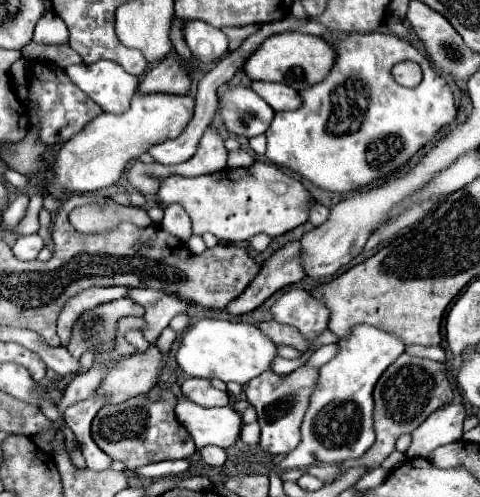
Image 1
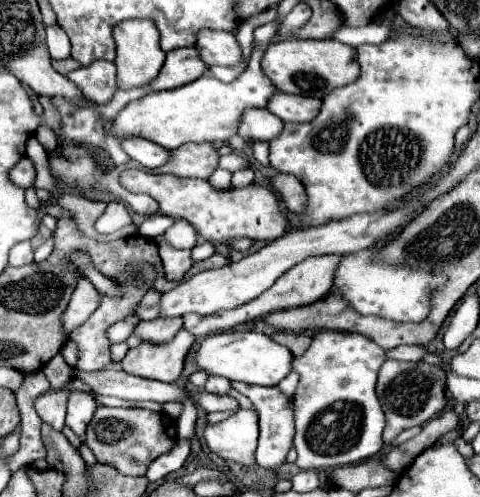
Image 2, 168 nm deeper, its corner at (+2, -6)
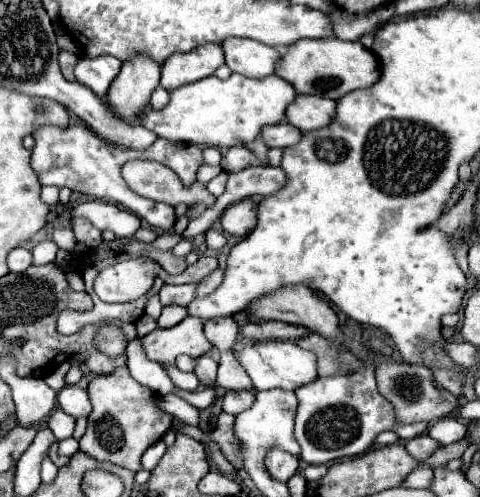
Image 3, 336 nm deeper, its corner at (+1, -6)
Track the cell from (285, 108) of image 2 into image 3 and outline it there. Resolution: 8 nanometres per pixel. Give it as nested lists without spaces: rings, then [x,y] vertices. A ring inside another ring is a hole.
[[[300,94],[296,96],[294,104],[288,106],[286,120],[300,128],[302,132],[312,132],[318,128],[326,128],[326,124],[334,120],[334,112],[336,112],[334,100]]]

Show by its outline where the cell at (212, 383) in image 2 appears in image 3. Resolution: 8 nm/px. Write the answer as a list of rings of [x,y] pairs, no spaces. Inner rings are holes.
[[[198,356],[194,358],[196,366],[194,366],[194,374],[198,376],[198,380],[204,384],[204,386],[212,386],[216,382],[216,370],[218,370],[218,364],[208,358],[208,356]]]

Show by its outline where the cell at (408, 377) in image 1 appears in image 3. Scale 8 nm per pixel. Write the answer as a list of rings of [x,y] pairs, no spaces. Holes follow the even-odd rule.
[[[384,362],[384,364],[380,364],[380,368],[376,372],[376,382],[378,382],[380,394],[394,404],[396,418],[404,424],[412,424],[412,422],[432,424],[436,420],[452,416],[452,412],[456,412],[460,406],[460,398],[454,396],[452,392],[446,392],[444,388],[438,388],[432,370],[426,366],[386,364]]]

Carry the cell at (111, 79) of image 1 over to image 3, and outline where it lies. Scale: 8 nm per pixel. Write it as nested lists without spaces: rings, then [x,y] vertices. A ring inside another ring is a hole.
[[[98,56],[98,58],[80,58],[74,74],[76,80],[84,86],[88,86],[96,96],[104,98],[108,92],[108,86],[118,76],[122,66],[122,60],[114,56]]]

